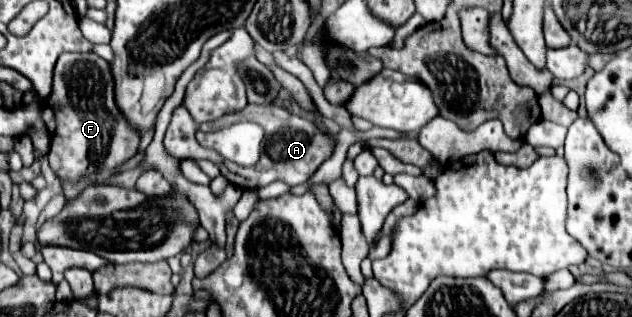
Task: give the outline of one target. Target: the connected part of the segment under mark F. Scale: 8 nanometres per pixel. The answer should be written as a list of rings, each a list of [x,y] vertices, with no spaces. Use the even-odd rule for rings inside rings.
[[[65,52],[59,56],[53,70],[53,88],[43,100],[41,118],[51,134],[49,164],[53,172],[61,176],[67,198],[113,176],[115,168],[133,158],[139,146],[139,134],[125,122],[115,106],[109,64],[93,52]]]

